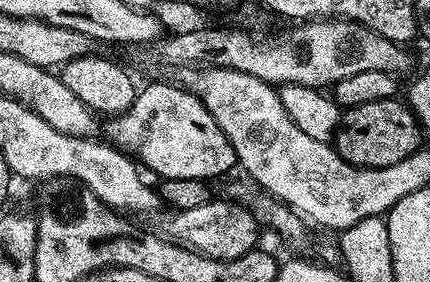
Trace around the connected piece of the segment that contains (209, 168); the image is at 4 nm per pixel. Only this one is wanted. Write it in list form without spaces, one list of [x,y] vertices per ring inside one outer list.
[[[177,83],[148,85],[143,92],[141,89],[135,95],[132,106],[128,106],[125,112],[119,112],[109,117],[105,123],[105,139],[114,147],[133,157],[143,169],[151,168],[162,180],[192,178],[193,180],[214,182],[217,176],[222,176],[225,172],[236,168],[232,142],[228,142],[228,138],[224,134],[224,130],[220,130],[216,118],[212,118],[212,114],[208,114],[204,102],[200,98],[196,98],[196,94],[192,94],[187,88],[181,87]]]

